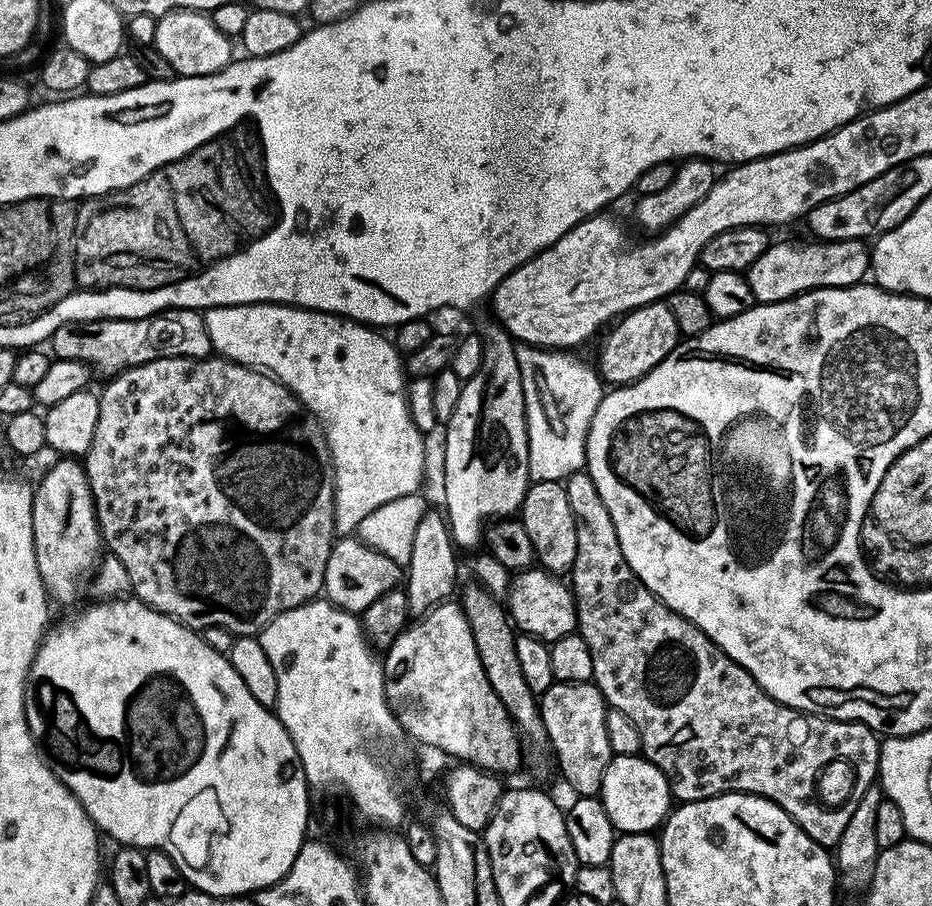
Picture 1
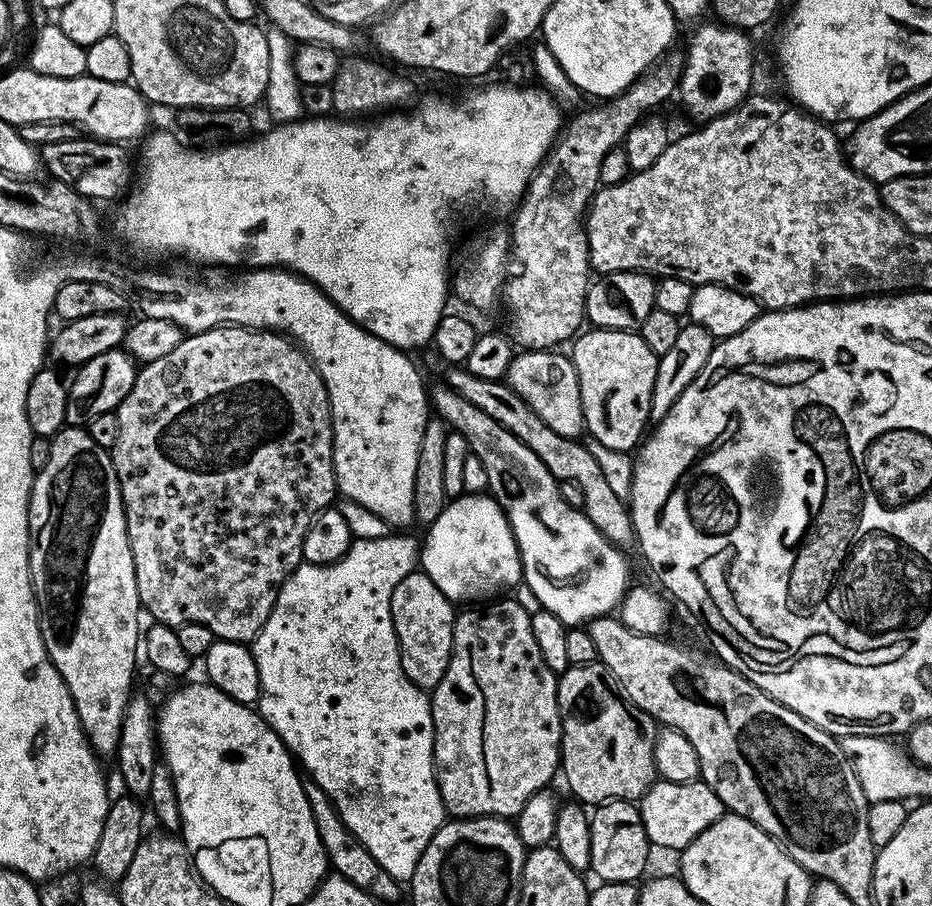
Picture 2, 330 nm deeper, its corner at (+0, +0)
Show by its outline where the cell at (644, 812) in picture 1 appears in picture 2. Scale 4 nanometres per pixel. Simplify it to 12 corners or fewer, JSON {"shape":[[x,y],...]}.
{"shape":[[657,779],[638,807],[653,849],[682,850],[726,812],[702,779]]}

